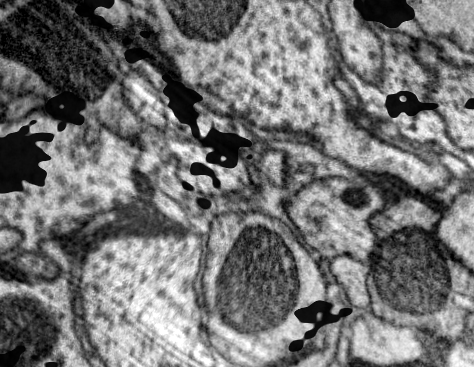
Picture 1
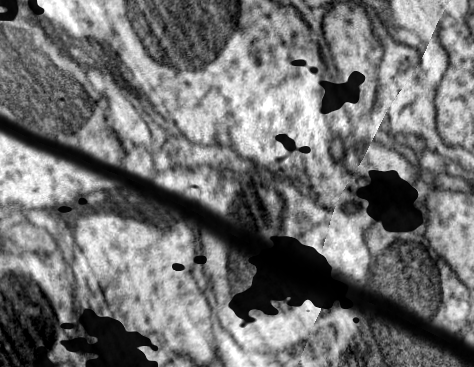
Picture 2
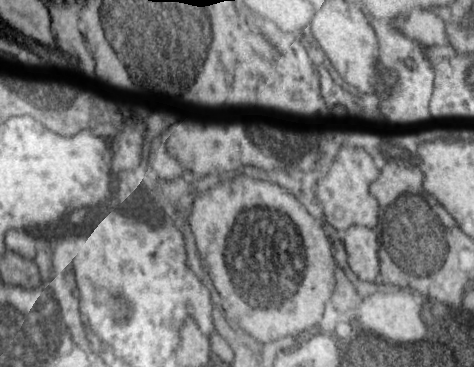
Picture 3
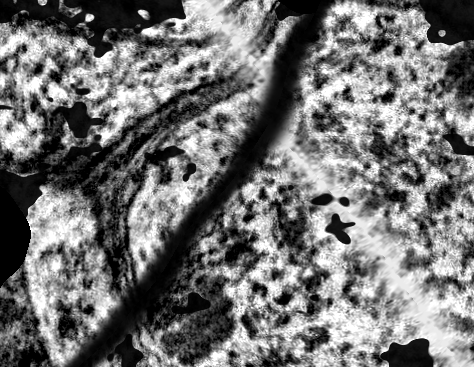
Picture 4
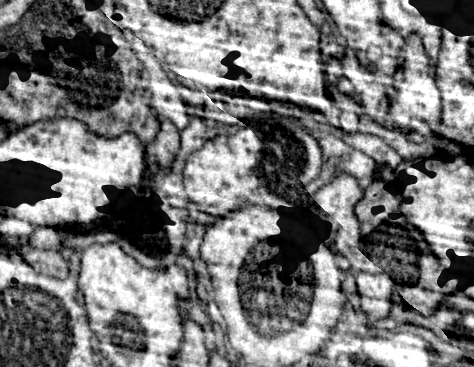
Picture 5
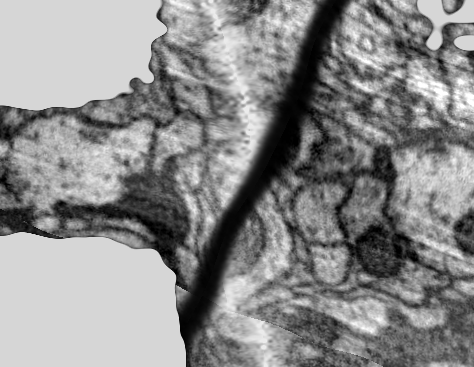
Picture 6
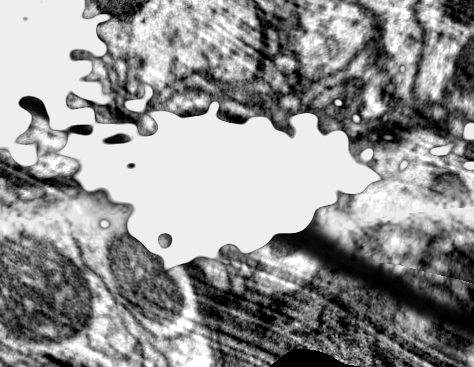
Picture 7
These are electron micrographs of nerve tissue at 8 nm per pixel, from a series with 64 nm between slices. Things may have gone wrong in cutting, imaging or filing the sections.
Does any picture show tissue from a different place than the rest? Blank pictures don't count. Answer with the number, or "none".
4

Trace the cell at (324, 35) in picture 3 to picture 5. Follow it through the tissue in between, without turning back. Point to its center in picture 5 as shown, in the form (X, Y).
(357, 9)

